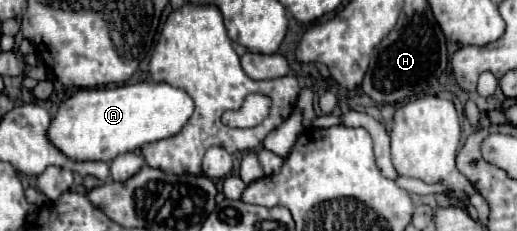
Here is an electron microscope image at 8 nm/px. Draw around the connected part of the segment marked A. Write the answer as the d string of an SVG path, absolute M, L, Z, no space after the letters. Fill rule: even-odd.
M136 82L114 88L80 90L58 108L50 124L50 142L74 160L112 162L118 154L140 150L144 144L176 136L190 120L194 102L182 88L166 82Z

